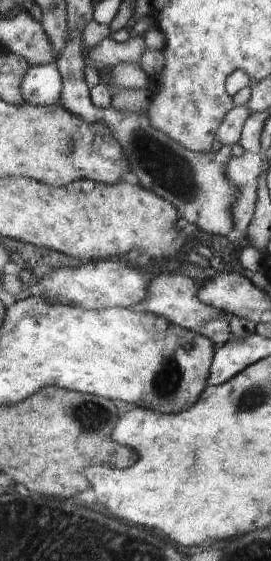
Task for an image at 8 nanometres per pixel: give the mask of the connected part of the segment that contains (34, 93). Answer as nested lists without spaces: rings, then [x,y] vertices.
[[[56,65],[33,66],[24,78],[23,94],[27,104],[49,106],[61,101],[63,81]]]

